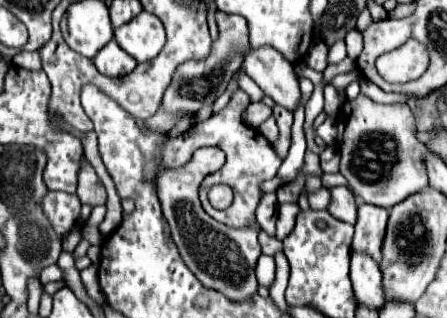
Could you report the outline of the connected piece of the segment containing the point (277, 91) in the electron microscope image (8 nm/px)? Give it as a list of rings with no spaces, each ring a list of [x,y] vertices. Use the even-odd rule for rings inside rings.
[[[272,47],[250,49],[244,57],[244,71],[254,83],[276,101],[276,105],[296,111],[302,91],[294,67]]]

